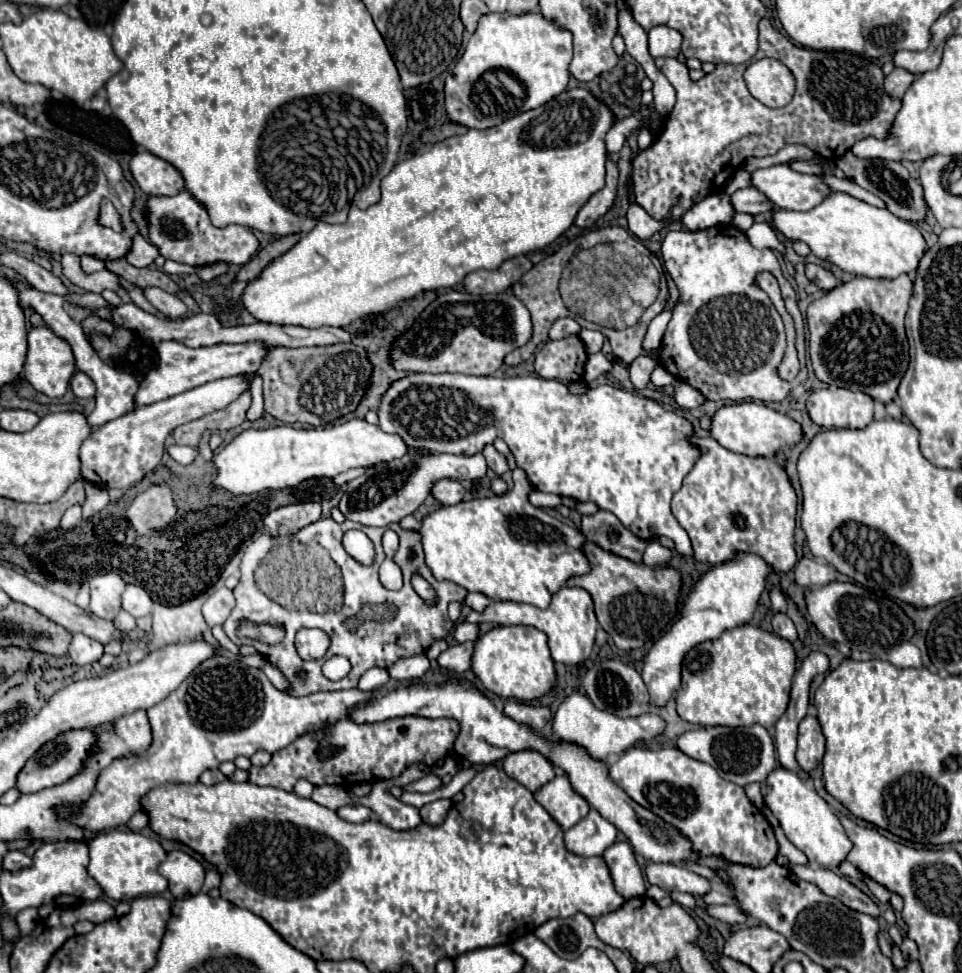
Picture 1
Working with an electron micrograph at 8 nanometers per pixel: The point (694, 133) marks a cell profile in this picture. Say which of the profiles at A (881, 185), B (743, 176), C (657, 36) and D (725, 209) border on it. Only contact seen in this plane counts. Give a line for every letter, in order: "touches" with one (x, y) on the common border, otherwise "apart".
A: touches (843, 155)
B: touches (730, 176)
C: touches (666, 56)
D: touches (698, 202)

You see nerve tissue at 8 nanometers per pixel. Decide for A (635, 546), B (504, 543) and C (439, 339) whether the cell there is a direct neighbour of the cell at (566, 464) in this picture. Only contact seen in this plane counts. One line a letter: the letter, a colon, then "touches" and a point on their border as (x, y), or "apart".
A: touches (623, 524)
B: touches (526, 475)
C: touches (454, 372)

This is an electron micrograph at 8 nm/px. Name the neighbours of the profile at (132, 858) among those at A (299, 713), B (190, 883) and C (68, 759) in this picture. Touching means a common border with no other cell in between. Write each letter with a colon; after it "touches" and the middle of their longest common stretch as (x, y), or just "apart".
A: touches (110, 829)
B: touches (161, 874)
C: apart

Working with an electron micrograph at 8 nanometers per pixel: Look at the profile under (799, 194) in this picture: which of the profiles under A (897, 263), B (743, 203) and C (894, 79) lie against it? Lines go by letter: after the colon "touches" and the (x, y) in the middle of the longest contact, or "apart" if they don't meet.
A: touches (803, 210)
B: touches (763, 194)
C: apart

